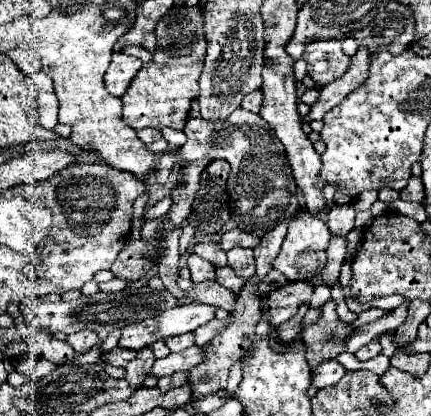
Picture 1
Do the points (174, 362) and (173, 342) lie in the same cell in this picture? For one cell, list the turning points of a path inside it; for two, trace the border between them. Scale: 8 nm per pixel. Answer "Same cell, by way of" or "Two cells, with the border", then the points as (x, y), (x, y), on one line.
Two cells, with the border (171, 352), (184, 351), (184, 349), (188, 349), (188, 347), (193, 347), (195, 345)

